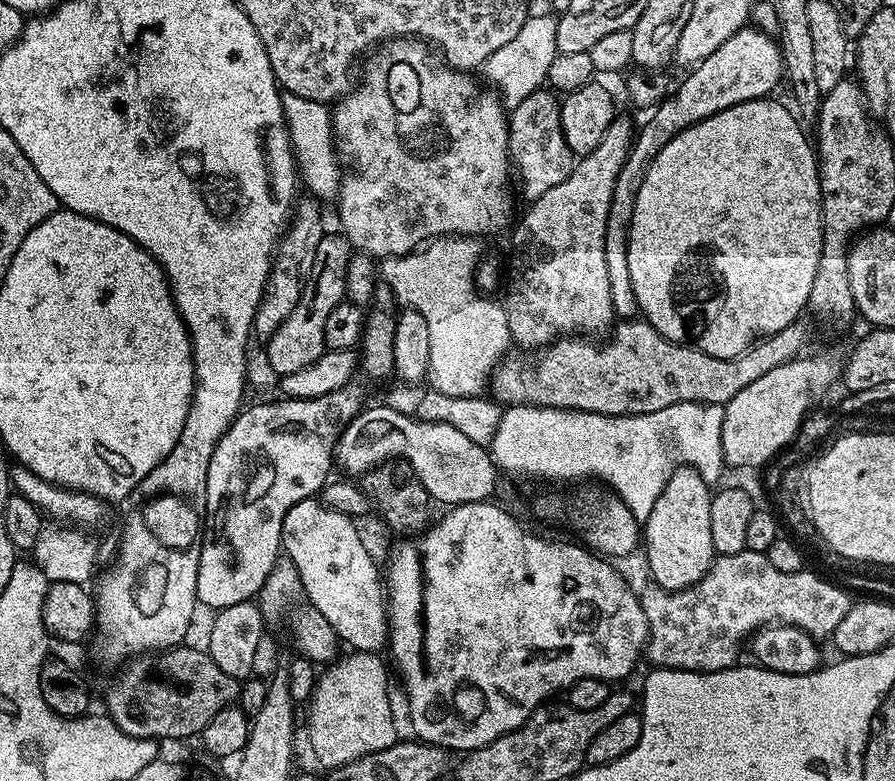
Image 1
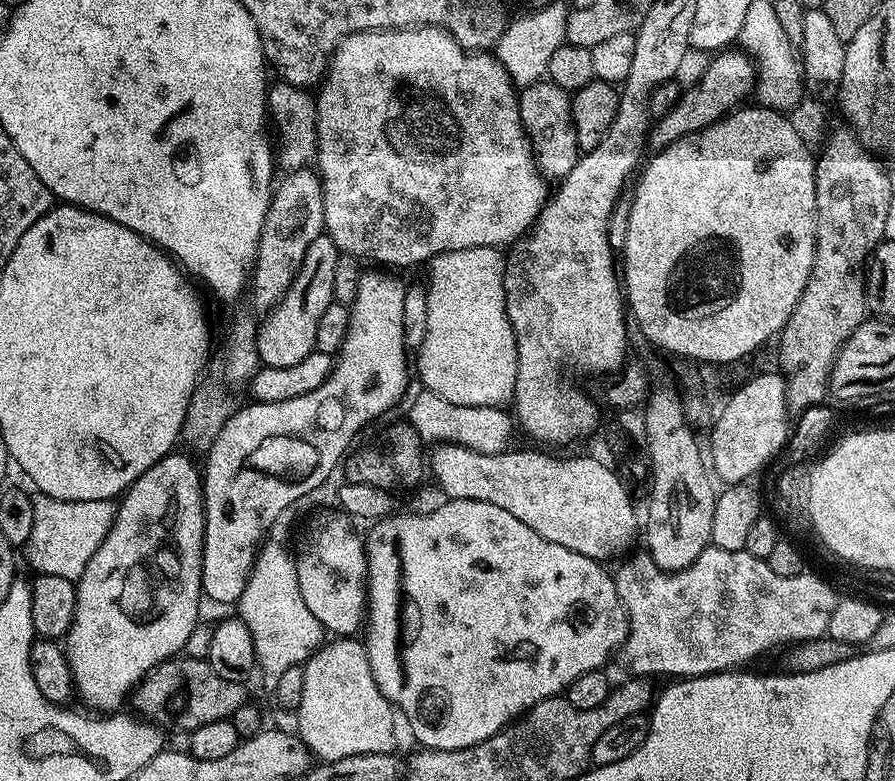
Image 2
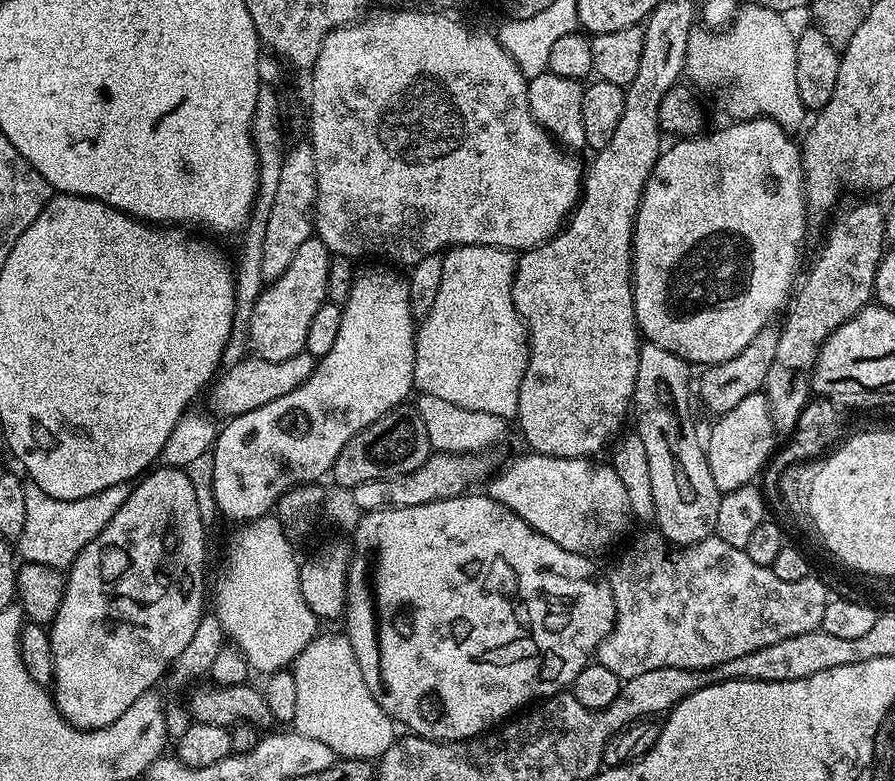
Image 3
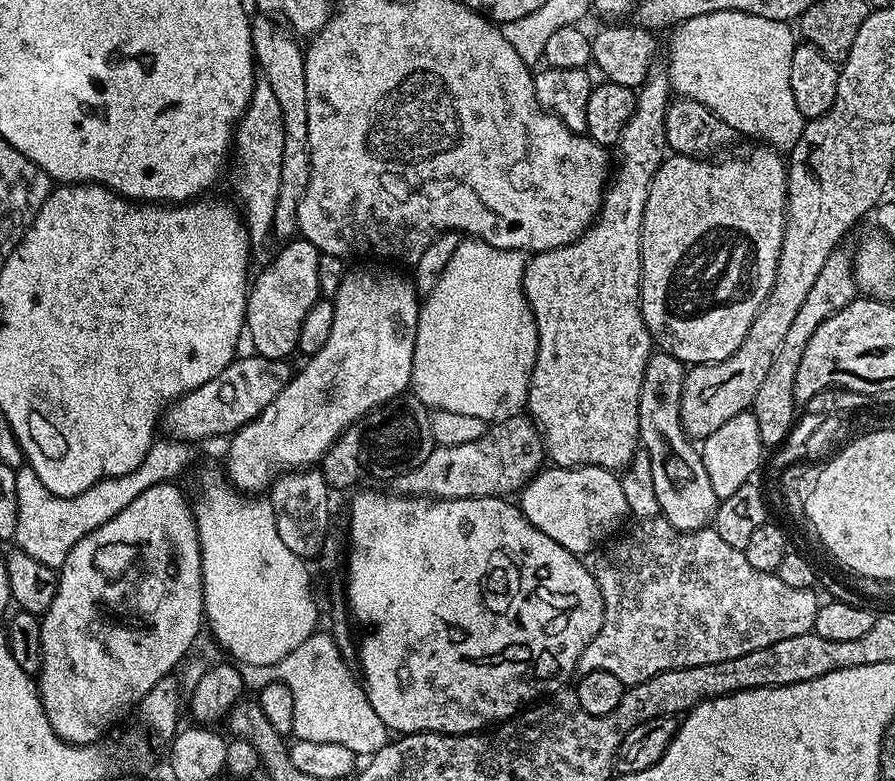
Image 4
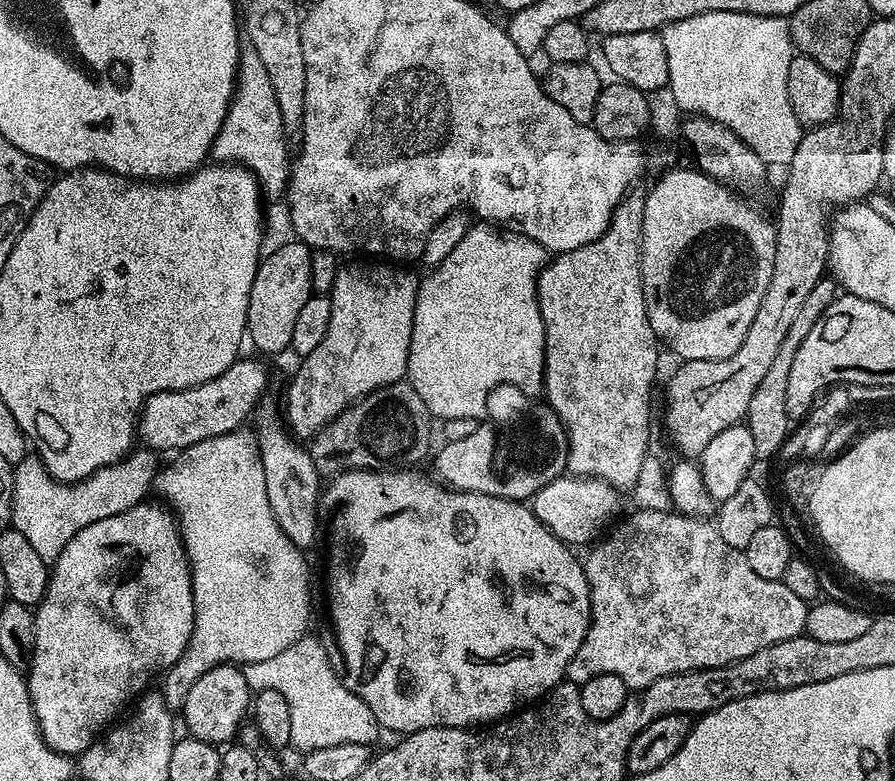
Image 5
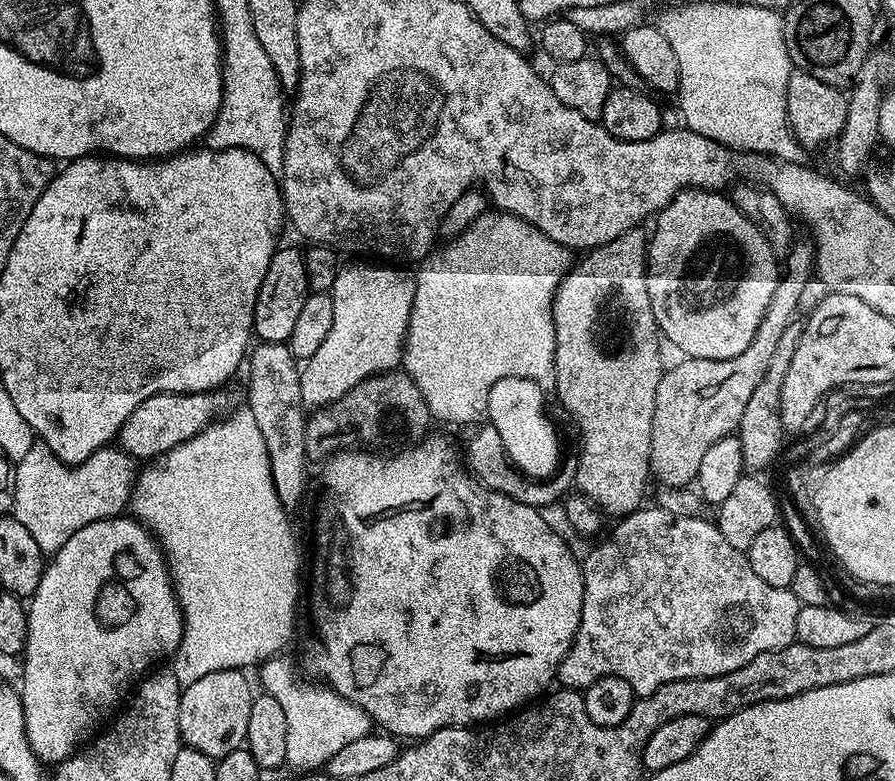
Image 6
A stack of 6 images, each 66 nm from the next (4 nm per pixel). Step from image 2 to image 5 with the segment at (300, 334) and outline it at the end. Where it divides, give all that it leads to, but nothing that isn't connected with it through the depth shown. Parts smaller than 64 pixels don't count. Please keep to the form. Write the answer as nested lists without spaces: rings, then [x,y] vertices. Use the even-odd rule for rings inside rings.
[[[291,238],[280,244],[272,253],[261,259],[254,274],[254,286],[250,286],[248,307],[248,331],[250,344],[260,352],[288,352],[294,338],[294,325],[302,306],[313,296],[310,282],[310,258],[313,249],[303,240]]]

